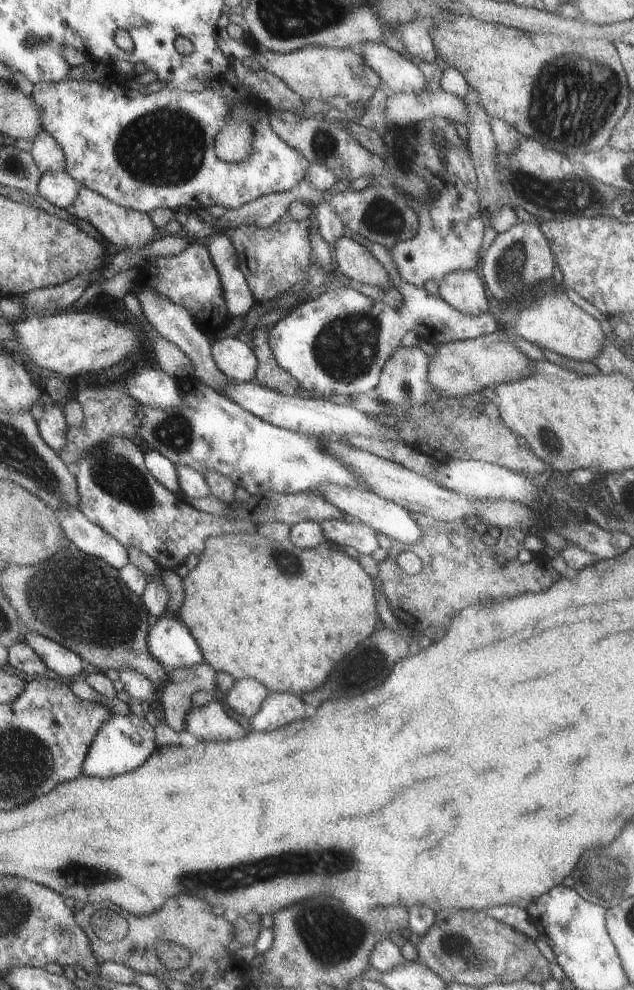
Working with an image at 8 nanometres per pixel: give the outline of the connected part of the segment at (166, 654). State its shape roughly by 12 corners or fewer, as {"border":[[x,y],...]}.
{"border":[[175,618],[151,628],[151,654],[167,668],[203,666],[191,630]]}

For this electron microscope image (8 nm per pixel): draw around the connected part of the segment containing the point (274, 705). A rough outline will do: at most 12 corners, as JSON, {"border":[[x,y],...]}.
{"border":[[271,694],[251,720],[253,730],[277,730],[307,718],[297,694]]}

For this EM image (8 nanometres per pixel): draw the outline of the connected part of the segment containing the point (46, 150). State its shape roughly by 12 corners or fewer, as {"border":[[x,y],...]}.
{"border":[[43,132],[31,150],[43,174],[65,172],[67,158],[55,136]]}

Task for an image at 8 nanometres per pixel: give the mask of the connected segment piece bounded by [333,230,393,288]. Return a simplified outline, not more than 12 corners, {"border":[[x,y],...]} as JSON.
{"border":[[353,230],[333,246],[335,270],[389,288],[389,270]]}

